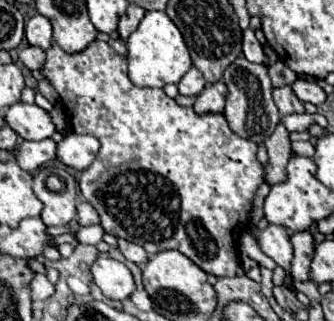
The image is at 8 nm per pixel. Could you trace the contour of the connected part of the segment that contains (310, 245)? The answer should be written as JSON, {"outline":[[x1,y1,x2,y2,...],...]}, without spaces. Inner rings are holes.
{"outline":[[300,231,300,233,294,233,290,237,290,241,294,247,294,259,292,259,290,275,292,275,292,279,306,281,308,279,308,267,312,261,312,251,314,251,314,239,308,231]]}

